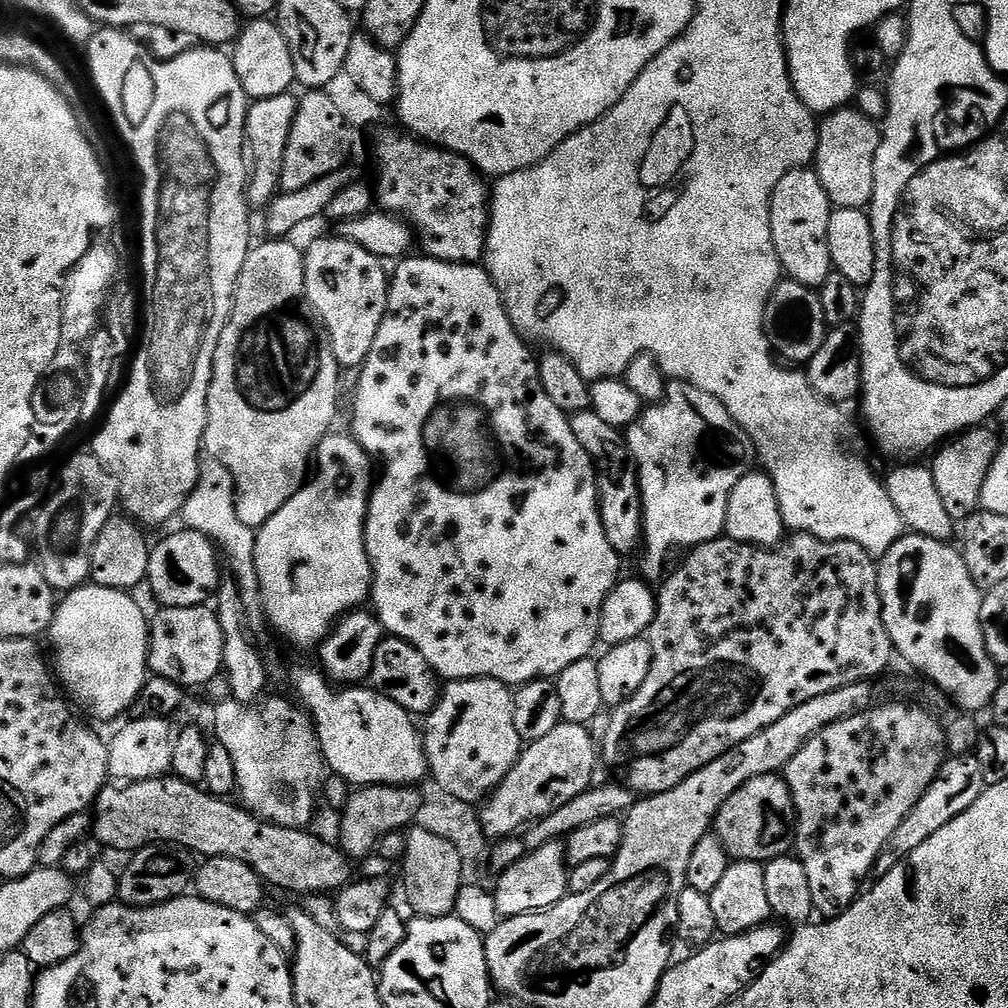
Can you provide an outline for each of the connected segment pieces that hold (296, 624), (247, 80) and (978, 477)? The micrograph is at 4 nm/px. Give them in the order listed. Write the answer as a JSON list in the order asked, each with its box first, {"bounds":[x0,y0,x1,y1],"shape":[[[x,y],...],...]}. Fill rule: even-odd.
[{"bounds":[254,434,374,648],"shape":[[[328,434],[321,441],[314,455],[314,474],[316,477],[309,479],[303,487],[299,488],[288,502],[273,517],[269,518],[264,525],[260,526],[256,533],[256,549],[254,550],[254,562],[257,563],[258,582],[261,588],[261,598],[263,600],[264,614],[269,625],[272,624],[293,644],[296,648],[312,648],[324,643],[329,632],[332,631],[343,616],[348,612],[357,611],[361,607],[360,604],[369,599],[372,594],[372,567],[370,566],[370,558],[366,550],[366,538],[364,537],[364,519],[368,517],[368,503],[372,497],[374,487],[374,472],[372,476],[373,457],[369,456],[368,451],[356,441],[355,435],[334,436]]]},{"bounds":[231,18,297,101],"shape":[[[252,18],[240,29],[240,37],[231,49],[232,65],[242,82],[242,90],[249,101],[274,98],[289,91],[297,83],[294,58],[279,23],[272,18]]]},{"bounds":[930,426,999,522],"shape":[[[977,426],[949,439],[931,457],[933,460],[930,461],[930,467],[934,474],[934,486],[938,486],[938,495],[946,505],[952,520],[962,522],[980,508],[982,486],[986,486],[986,474],[990,474],[990,466],[994,466],[994,458],[999,449],[998,436],[995,436],[988,426]]]}]

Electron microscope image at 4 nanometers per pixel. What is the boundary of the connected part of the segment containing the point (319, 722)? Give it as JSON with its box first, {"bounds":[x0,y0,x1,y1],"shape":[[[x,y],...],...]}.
{"bounds":[292,666,429,786],"shape":[[[313,666],[313,668],[294,669],[292,672],[292,688],[300,695],[301,701],[299,700],[299,703],[307,710],[307,713],[310,715],[315,725],[316,738],[319,743],[319,755],[323,757],[324,764],[327,765],[335,775],[341,776],[343,780],[348,781],[349,785],[371,786],[373,784],[394,784],[397,786],[416,786],[429,775],[428,759],[426,758],[424,738],[421,729],[418,727],[417,721],[414,719],[412,713],[407,712],[402,706],[398,706],[398,702],[386,698],[381,692],[377,692],[376,689],[371,686],[344,686],[339,688],[316,666]]]}

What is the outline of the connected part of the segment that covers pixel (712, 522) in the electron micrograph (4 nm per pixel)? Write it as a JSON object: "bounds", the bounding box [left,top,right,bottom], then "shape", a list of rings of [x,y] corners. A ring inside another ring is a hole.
{"bounds":[626,380,754,582],"shape":[[[672,380],[662,399],[657,404],[647,405],[641,411],[640,419],[626,429],[626,439],[640,473],[644,515],[642,544],[645,551],[642,576],[648,582],[659,581],[665,575],[664,563],[675,548],[691,550],[697,544],[724,536],[726,502],[730,498],[730,490],[734,490],[750,470],[748,459],[752,452],[754,456],[754,445],[718,398],[706,394],[706,390],[698,390],[698,386],[690,386],[685,380]]]}

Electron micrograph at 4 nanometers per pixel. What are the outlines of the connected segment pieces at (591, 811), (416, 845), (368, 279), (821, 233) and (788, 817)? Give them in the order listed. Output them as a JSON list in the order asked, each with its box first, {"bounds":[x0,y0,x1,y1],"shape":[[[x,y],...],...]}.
[{"bounds":[492,782,634,871],"shape":[[[619,782],[611,783],[600,787],[597,785],[584,791],[578,797],[571,799],[565,806],[556,808],[550,815],[544,816],[543,819],[531,825],[526,832],[526,835],[528,835],[527,846],[524,841],[520,840],[521,837],[518,836],[501,839],[497,843],[499,845],[492,852],[492,864],[496,868],[495,871],[504,871],[514,862],[521,860],[524,855],[527,855],[528,848],[540,848],[544,844],[567,837],[574,830],[589,825],[590,822],[623,817],[634,803],[634,793],[632,789],[624,787]]]},{"bounds":[402,827,466,916],"shape":[[[413,827],[406,835],[402,867],[404,896],[416,916],[451,916],[455,913],[458,892],[466,880],[466,861],[460,856],[454,842],[447,841],[438,834],[432,834],[429,830]]]},{"bounds":[304,239,390,370],"shape":[[[331,239],[316,240],[304,252],[305,294],[319,320],[328,330],[334,358],[337,359],[339,367],[344,370],[346,368],[356,370],[370,354],[370,346],[374,346],[374,334],[378,334],[378,326],[388,313],[390,276],[387,271],[384,273],[385,265],[380,257],[370,254],[370,250],[362,250],[362,246],[358,246],[352,240]]]},{"bounds":[770,167,833,289],"shape":[[[811,167],[795,168],[778,186],[770,202],[770,230],[783,275],[789,280],[802,282],[808,288],[819,289],[832,271],[828,231],[833,214],[822,182]]]},{"bounds":[714,775,796,862],"shape":[[[783,775],[750,778],[718,810],[714,835],[722,842],[729,857],[737,860],[767,862],[776,856],[786,856],[796,842],[796,807]]]}]

